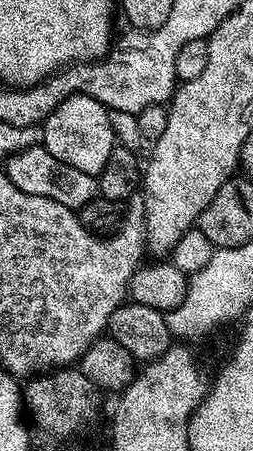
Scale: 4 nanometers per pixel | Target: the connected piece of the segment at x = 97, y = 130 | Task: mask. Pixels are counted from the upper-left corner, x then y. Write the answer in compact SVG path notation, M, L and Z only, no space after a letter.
M74 94L67 100L61 100L61 104L53 108L53 112L41 125L41 145L53 156L57 156L61 164L69 164L69 168L77 168L80 172L99 175L105 164L109 164L109 156L113 156L117 145L111 115L106 106L93 100L93 96Z

